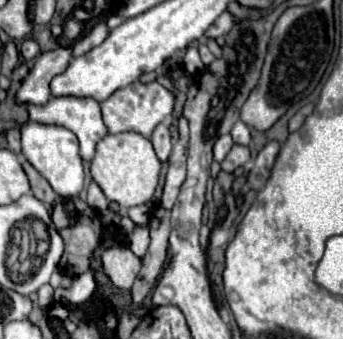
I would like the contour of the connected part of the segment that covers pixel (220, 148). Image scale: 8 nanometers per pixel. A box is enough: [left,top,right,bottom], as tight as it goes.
[214,134,234,162]

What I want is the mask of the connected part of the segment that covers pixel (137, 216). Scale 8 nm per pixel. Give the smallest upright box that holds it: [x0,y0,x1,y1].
[127,205,150,226]

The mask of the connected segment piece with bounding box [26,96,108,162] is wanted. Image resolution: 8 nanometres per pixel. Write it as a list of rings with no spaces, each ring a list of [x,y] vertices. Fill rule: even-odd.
[[[50,98],[44,106],[28,106],[28,122],[56,124],[72,130],[80,140],[80,156],[86,162],[94,158],[96,144],[108,134],[100,104],[94,98]]]

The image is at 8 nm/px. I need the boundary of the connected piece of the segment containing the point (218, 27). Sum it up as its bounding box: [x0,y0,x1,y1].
[204,12,234,38]

